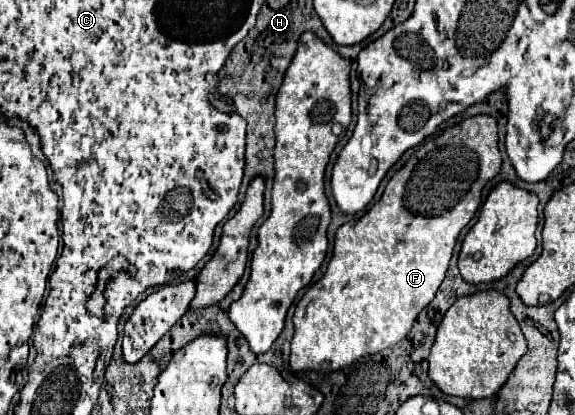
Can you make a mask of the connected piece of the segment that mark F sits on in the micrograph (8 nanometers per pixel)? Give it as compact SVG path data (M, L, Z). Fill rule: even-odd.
M477 115L445 129L417 147L409 161L389 179L381 199L361 219L337 229L333 257L323 277L305 291L295 307L291 371L337 371L363 355L379 353L405 339L419 311L433 301L445 279L457 235L473 219L485 183L501 169L497 139L497 123L489 115Z

